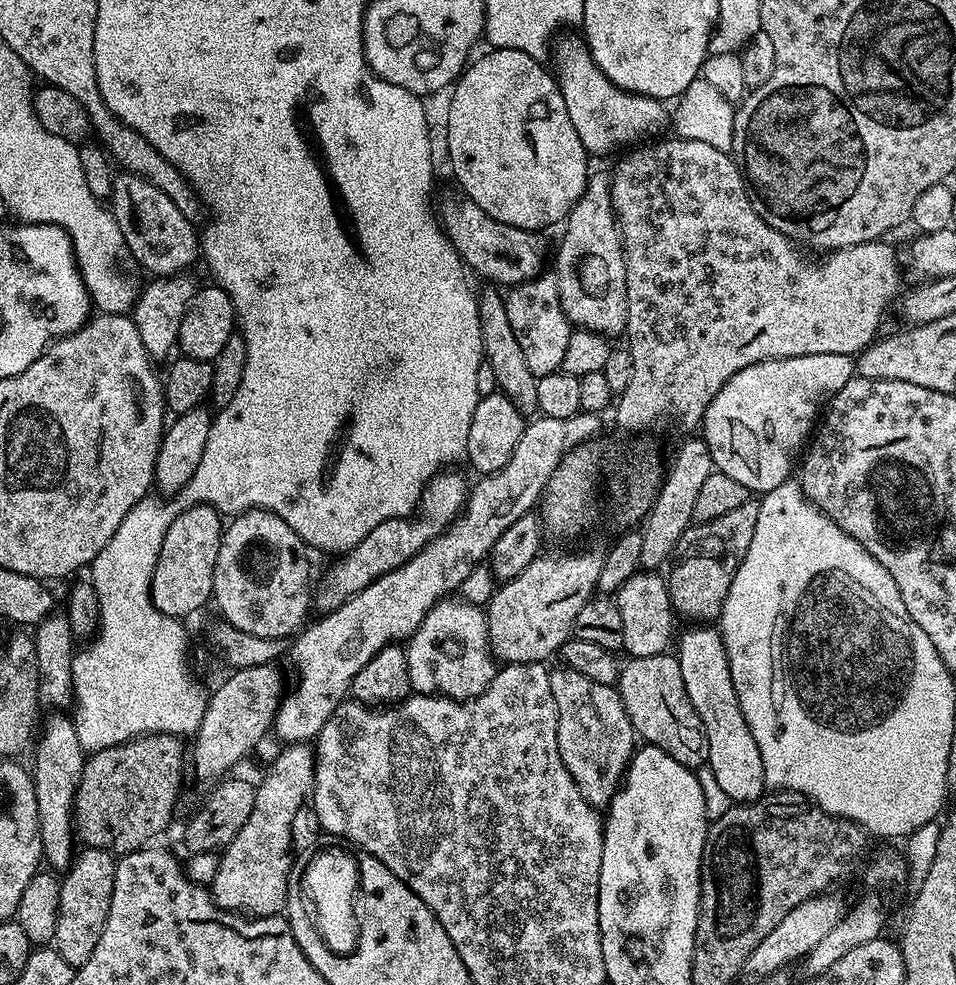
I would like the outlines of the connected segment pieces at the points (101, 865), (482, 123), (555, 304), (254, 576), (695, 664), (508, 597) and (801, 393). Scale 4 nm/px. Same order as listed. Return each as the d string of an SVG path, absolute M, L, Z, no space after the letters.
M85 847L83 851L81 856L79 853L75 857L72 867L63 873L60 880L58 927L52 939L56 952L62 954L73 969L81 968L90 959L90 954L94 954L94 946L98 946L102 926L106 926L106 918L110 914L116 873L115 855L92 847Z
M494 48L485 51L485 56L477 55L465 67L462 75L451 89L452 101L448 104L448 160L452 163L452 172L460 183L459 191L469 200L473 200L490 218L498 222L506 222L510 226L527 228L529 230L545 230L551 224L559 225L578 202L578 198L588 185L590 169L588 169L589 153L584 151L578 138L578 130L574 130L574 122L570 122L570 114L566 114L566 102L560 93L560 85L553 73L544 69L545 65L530 54L522 54L522 50L506 50Z
M541 274L525 284L517 284L506 296L506 314L510 317L510 327L518 337L518 343L526 363L535 376L545 376L562 369L562 358L566 354L566 346L574 331L568 323L566 314L560 305L560 295L555 275Z
M251 508L249 512L231 517L220 537L218 562L214 562L212 595L214 604L220 607L219 615L238 626L238 630L246 630L246 634L256 634L258 638L284 640L299 633L309 619L308 608L310 612L308 556L304 551L306 545L303 538L294 534L294 530L290 530L278 514L267 512L265 508Z
M688 626L681 636L679 633L675 648L676 661L682 666L682 682L686 682L686 694L690 694L690 702L694 702L694 710L698 710L698 718L702 718L706 726L706 738L710 742L706 766L714 770L714 778L718 778L722 791L731 798L733 804L751 804L759 801L766 792L762 754L758 754L758 742L754 742L754 734L750 734L750 726L746 726L742 706L738 706L738 694L734 690L734 678L730 678L730 662L726 658L726 646L720 636L719 627Z
M556 552L553 556L537 556L526 570L522 570L512 580L503 581L495 589L492 599L486 605L488 617L488 647L497 661L504 664L538 664L547 661L547 656L555 657L560 648L573 635L574 618L578 610L593 599L597 591L598 574L602 574L604 552Z
M802 354L802 358L774 358L766 362L754 362L754 366L738 370L738 374L734 374L734 378L730 378L722 390L718 390L718 394L714 394L710 406L706 406L702 421L702 439L712 455L715 471L730 474L730 478L742 482L742 486L746 486L752 494L763 494L785 484L793 475L794 465L822 409L838 394L838 390L842 390L842 386L846 386L846 382L852 380L853 375L853 357L842 354Z

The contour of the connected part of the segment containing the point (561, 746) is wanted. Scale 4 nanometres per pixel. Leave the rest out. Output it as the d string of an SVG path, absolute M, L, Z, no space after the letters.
M563 666L553 667L548 677L550 694L554 694L554 702L558 706L558 754L562 754L562 762L566 770L570 770L570 778L574 778L578 790L582 790L582 798L586 798L586 802L590 802L597 810L607 809L638 747L638 737L622 706L619 691L613 685L594 682L586 678L586 674L578 674L578 670Z

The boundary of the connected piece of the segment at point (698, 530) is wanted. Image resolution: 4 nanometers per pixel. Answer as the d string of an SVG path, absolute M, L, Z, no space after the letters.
M749 498L742 506L722 514L722 518L714 518L705 524L693 523L685 530L675 557L676 565L673 566L672 573L667 573L666 576L672 610L677 617L685 616L688 622L712 622L719 617L726 602L726 594L730 594L730 582L734 582L734 574L746 558L746 550L750 550L750 542L754 539L754 526L758 526L758 503Z

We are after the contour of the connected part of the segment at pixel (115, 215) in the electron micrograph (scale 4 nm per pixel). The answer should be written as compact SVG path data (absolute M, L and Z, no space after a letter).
M121 171L112 184L111 204L110 216L114 221L115 231L124 240L124 245L128 247L129 257L133 261L136 259L146 271L152 272L148 274L153 277L178 276L187 273L188 267L198 260L202 252L202 240L197 229L184 217L182 210L178 210L178 206L174 206L174 202L170 202L170 198L166 198L166 194L158 190L158 186L146 182L146 178Z

